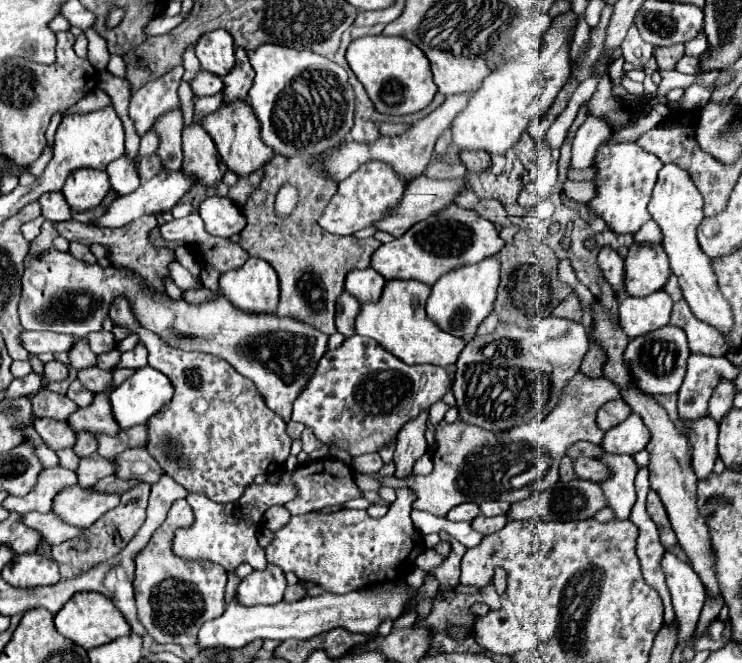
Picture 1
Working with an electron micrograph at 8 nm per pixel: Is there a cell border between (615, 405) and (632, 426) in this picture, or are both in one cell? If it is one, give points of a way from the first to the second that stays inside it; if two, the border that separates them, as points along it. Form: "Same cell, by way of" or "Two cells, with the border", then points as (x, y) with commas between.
Two cells, with the border (605, 433), (608, 430), (610, 430), (610, 428), (615, 428), (616, 426), (618, 426), (618, 424), (621, 424), (632, 413)

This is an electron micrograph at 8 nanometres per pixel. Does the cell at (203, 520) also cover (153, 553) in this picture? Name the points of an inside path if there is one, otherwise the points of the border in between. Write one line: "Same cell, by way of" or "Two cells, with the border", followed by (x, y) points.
Two cells, with the border (186, 499), (193, 510), (193, 522), (187, 525), (187, 527), (178, 528), (175, 531), (171, 549), (176, 556), (189, 561), (189, 563)

